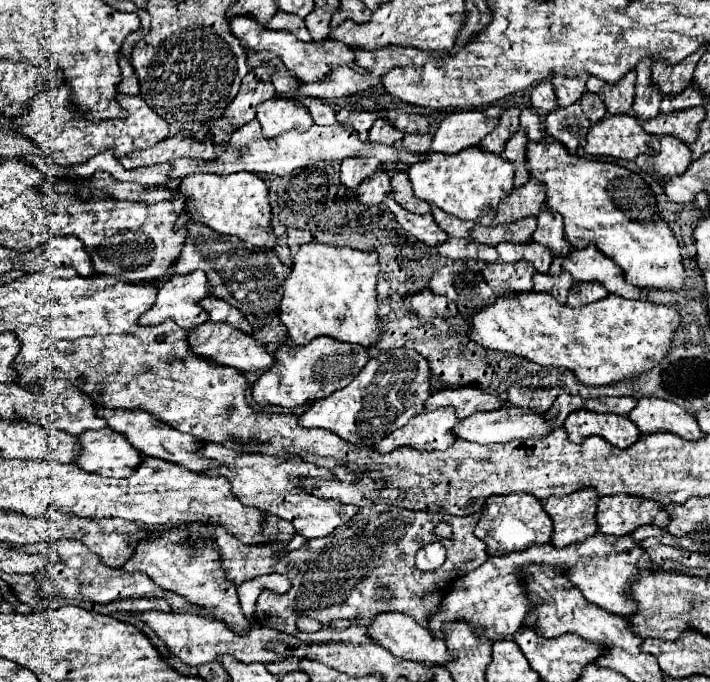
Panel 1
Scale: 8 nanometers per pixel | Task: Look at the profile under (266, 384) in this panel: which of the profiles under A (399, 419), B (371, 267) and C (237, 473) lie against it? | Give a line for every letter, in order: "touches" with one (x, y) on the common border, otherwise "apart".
A: touches (344, 386)
B: touches (331, 338)
C: apart

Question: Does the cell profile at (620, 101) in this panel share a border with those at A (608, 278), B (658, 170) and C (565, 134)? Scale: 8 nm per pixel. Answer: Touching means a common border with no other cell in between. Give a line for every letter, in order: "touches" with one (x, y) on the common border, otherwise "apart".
A: apart
B: apart
C: apart

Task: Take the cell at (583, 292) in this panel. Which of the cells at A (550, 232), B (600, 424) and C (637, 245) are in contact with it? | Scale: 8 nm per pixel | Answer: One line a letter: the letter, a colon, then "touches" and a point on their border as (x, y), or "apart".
A: apart
B: apart
C: apart

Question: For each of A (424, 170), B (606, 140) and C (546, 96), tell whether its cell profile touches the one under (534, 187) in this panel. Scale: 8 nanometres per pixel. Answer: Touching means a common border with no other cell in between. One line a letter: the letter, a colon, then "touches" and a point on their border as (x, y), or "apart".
A: touches (499, 205)
B: apart
C: apart

